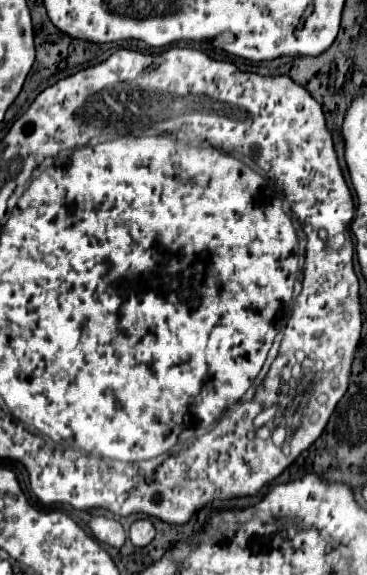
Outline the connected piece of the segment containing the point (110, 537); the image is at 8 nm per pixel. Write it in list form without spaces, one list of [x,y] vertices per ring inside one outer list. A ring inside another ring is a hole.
[[[93,516],[91,522],[89,522],[89,528],[93,532],[93,536],[99,540],[99,542],[105,542],[105,544],[111,544],[111,546],[123,546],[125,544],[125,530],[123,526],[113,520],[113,518],[105,518],[105,516]]]

